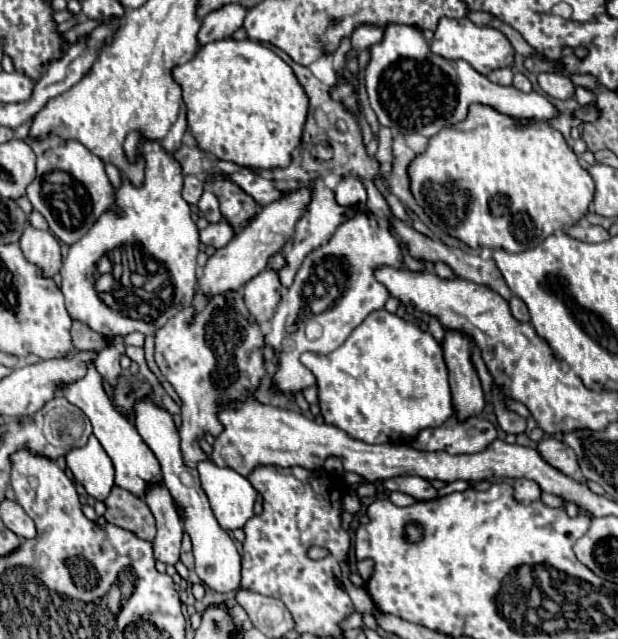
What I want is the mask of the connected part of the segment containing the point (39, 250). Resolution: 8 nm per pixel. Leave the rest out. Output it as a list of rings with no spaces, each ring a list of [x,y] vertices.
[[[26,222],[20,236],[20,248],[28,262],[44,270],[44,276],[54,276],[62,266],[58,238],[48,230],[34,228],[30,222]]]

